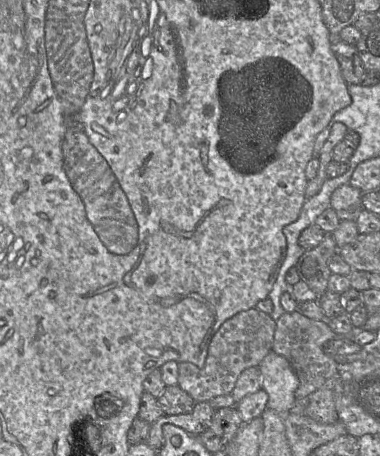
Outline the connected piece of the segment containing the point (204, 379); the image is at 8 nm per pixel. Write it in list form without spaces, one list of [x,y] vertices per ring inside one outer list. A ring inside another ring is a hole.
[[[256,307],[237,313],[227,319],[211,338],[202,368],[190,362],[178,363],[178,385],[196,403],[232,394],[240,374],[247,368],[259,367],[265,356],[272,351],[275,328],[276,321],[270,314]]]

